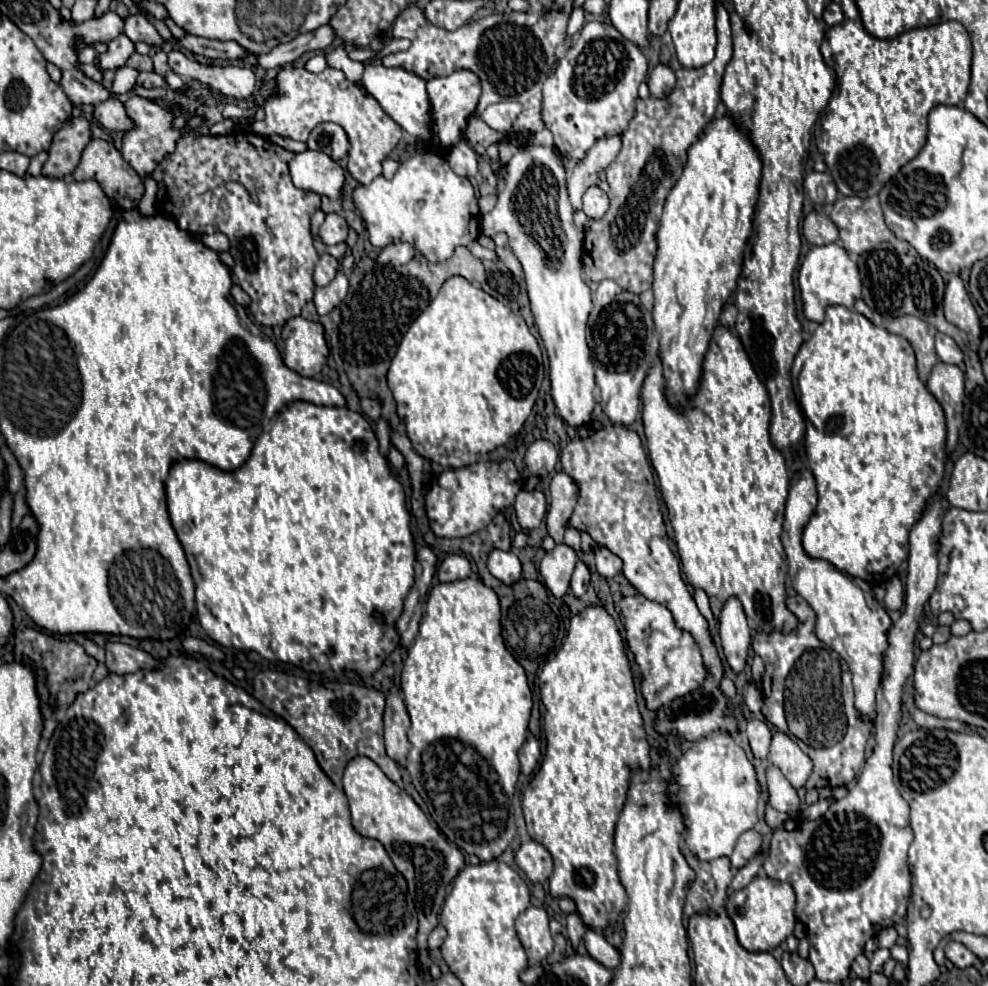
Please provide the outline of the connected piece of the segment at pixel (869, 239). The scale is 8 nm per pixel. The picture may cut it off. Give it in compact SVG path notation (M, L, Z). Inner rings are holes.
M838 196L836 202L832 204L832 212L830 212L832 222L840 228L840 240L842 246L852 252L852 254L862 254L866 250L870 250L874 244L880 242L890 242L898 252L908 252L908 244L900 238L894 236L892 230L888 230L888 226L884 224L884 216L882 216L882 208L880 208L880 200L878 196L870 196L870 198L858 198L858 196Z

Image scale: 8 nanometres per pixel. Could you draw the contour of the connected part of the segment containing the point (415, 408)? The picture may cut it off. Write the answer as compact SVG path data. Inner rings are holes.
M452 276L444 282L444 286L440 288L438 296L430 302L430 306L412 322L410 330L404 334L400 346L398 346L398 352L396 356L392 358L392 364L390 364L390 370L388 370L388 388L392 390L394 394L394 400L396 400L396 408L398 408L398 418L406 424L406 434L414 446L414 450L440 464L444 470L450 470L450 468L462 468L462 466L470 466L474 462L480 462L484 460L492 450L496 450L498 446L506 444L510 436L518 434L520 428L524 426L526 418L530 416L532 412L532 406L538 398L538 390L542 386L542 378L544 378L544 366L542 366L542 352L540 352L540 346L538 346L538 340L530 334L526 322L522 316L516 316L508 306L504 306L502 302L498 302L496 298L492 298L490 294L486 294L482 288L476 288L472 286L466 278L462 276Z

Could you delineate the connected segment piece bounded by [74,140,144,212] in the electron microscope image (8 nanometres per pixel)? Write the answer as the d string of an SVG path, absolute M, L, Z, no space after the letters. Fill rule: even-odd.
M92 140L84 152L82 152L82 158L80 158L80 164L78 168L74 170L74 180L98 180L104 194L110 198L112 206L118 210L118 212L126 212L126 210L134 210L138 208L138 202L142 200L142 194L144 194L144 186L142 186L142 180L138 178L138 174L132 170L132 166L122 158L122 154L114 148L112 142L106 142L106 140Z

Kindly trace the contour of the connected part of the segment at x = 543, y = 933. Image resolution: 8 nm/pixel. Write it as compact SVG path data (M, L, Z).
M530 906L524 910L516 918L516 932L528 954L530 966L542 962L552 952L554 940L548 928L548 914L542 908Z

